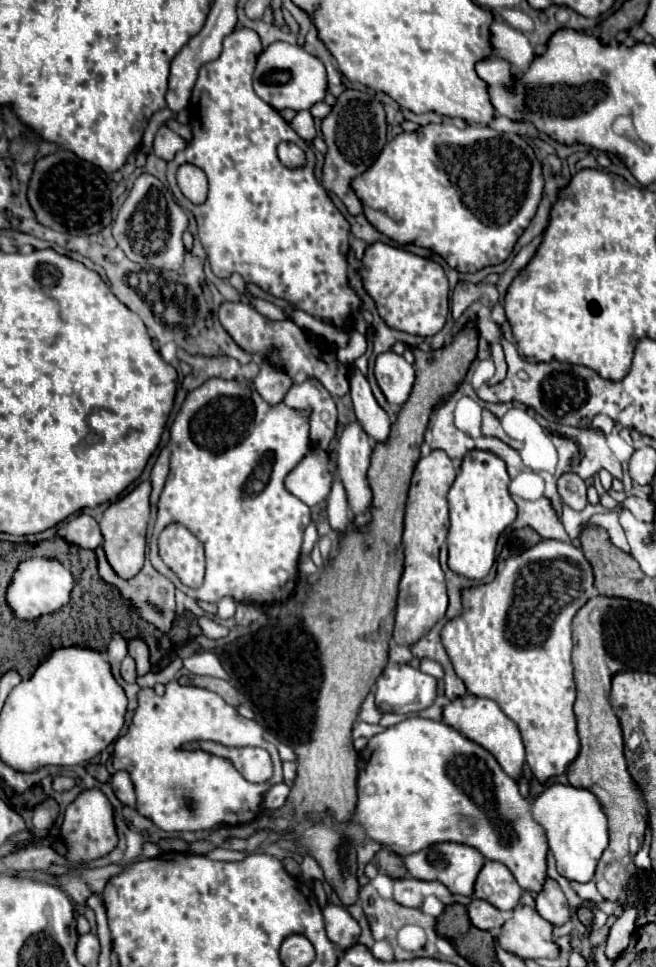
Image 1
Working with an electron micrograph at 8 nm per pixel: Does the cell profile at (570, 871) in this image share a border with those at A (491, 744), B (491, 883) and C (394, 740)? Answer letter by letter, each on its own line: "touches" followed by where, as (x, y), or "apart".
A: apart
B: apart
C: touches (539, 824)

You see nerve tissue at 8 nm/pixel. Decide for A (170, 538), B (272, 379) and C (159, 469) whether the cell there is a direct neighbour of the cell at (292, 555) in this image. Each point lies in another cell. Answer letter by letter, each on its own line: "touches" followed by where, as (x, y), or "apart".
A: touches (167, 564)
B: touches (263, 398)
C: touches (167, 475)

